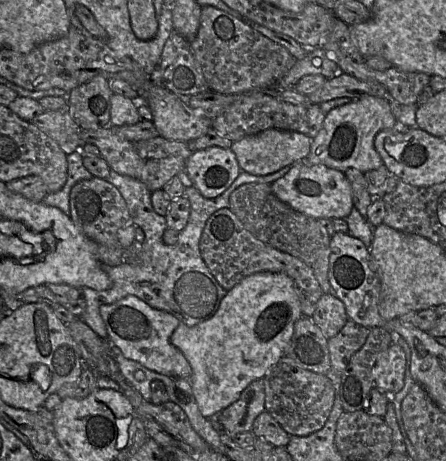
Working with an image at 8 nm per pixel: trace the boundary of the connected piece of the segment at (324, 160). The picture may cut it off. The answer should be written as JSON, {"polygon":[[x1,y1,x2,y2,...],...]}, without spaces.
{"polygon":[[363,96,363,97,360,97,358,99,353,99,351,102,349,102,345,105,342,105,342,106,339,106,339,107,332,109,331,111,329,111,325,115,323,127,320,130,320,132,312,139,311,150,310,150,309,155,307,156,307,158,304,160,304,163,306,163,307,165,321,164,321,165,325,165,325,166,333,168,333,169,337,169,337,170,342,171,342,172,345,172,349,168,358,169,363,173,366,173,367,171,370,171,370,170,378,169,381,166,383,166,384,163,383,163,381,156,376,151,375,146,374,146,374,140,375,140,376,135,380,131,399,129,399,127,404,128,407,126,400,125,400,123,397,121,397,119,393,116,393,114,391,112,391,100,389,98,374,97,374,96]]}

